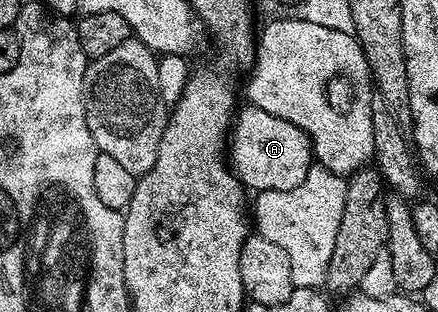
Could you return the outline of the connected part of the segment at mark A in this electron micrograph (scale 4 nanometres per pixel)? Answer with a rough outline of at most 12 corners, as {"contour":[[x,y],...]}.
{"contour":[[251,104],[235,115],[230,166],[252,192],[298,188],[308,134]]}

